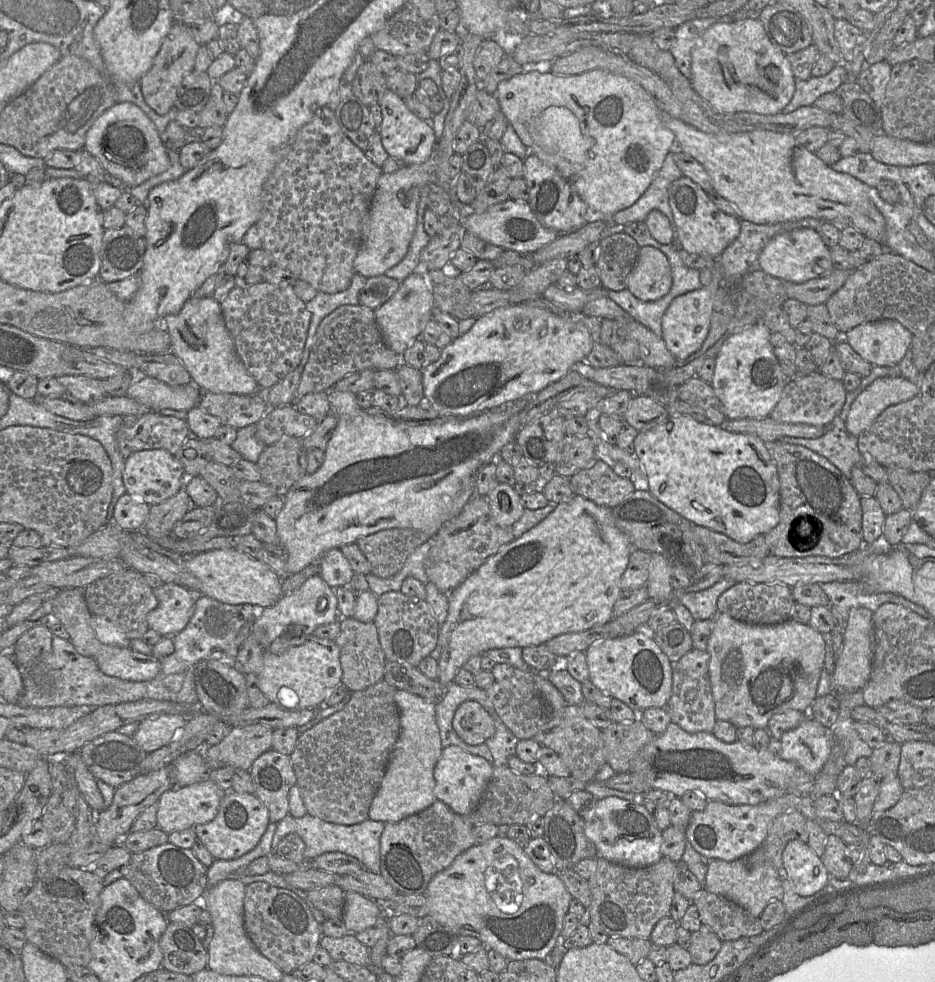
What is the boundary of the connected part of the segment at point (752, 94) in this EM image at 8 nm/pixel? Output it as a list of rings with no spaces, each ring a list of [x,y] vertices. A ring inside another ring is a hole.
[[[756,17],[718,20],[705,30],[692,50],[692,86],[718,113],[782,112],[794,95],[795,82],[786,55],[771,43]]]

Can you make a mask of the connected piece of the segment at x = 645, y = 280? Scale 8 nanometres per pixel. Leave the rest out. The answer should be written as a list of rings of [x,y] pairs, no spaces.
[[[652,246],[640,247],[626,289],[638,299],[650,302],[665,296],[671,286],[671,266],[666,255]]]

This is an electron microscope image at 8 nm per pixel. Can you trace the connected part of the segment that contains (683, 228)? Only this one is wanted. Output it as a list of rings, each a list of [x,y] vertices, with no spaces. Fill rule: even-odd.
[[[682,176],[668,188],[668,201],[672,210],[679,248],[689,253],[718,257],[740,233],[740,219],[721,211],[708,194],[695,182]]]

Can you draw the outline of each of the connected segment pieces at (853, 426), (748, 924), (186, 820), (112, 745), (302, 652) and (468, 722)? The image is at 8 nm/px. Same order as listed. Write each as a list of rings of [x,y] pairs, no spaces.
[[[904,377],[874,380],[853,401],[846,419],[849,434],[859,436],[888,407],[919,396],[919,388]]]
[[[704,888],[692,903],[698,909],[701,923],[715,932],[722,942],[757,935],[764,930],[759,917],[729,898]]]
[[[210,779],[182,787],[177,791],[167,790],[158,799],[157,826],[167,834],[193,828],[212,821],[226,792]]]
[[[117,731],[108,732],[83,745],[79,754],[89,772],[113,788],[130,782],[142,773],[142,763],[148,753],[133,739]]]
[[[306,637],[300,646],[294,646],[281,654],[263,652],[263,667],[258,674],[259,688],[270,703],[283,710],[301,710],[324,706],[329,693],[341,682],[340,649],[335,641]]]
[[[465,701],[455,711],[452,726],[467,744],[483,744],[495,733],[495,725],[489,712],[477,701]]]

